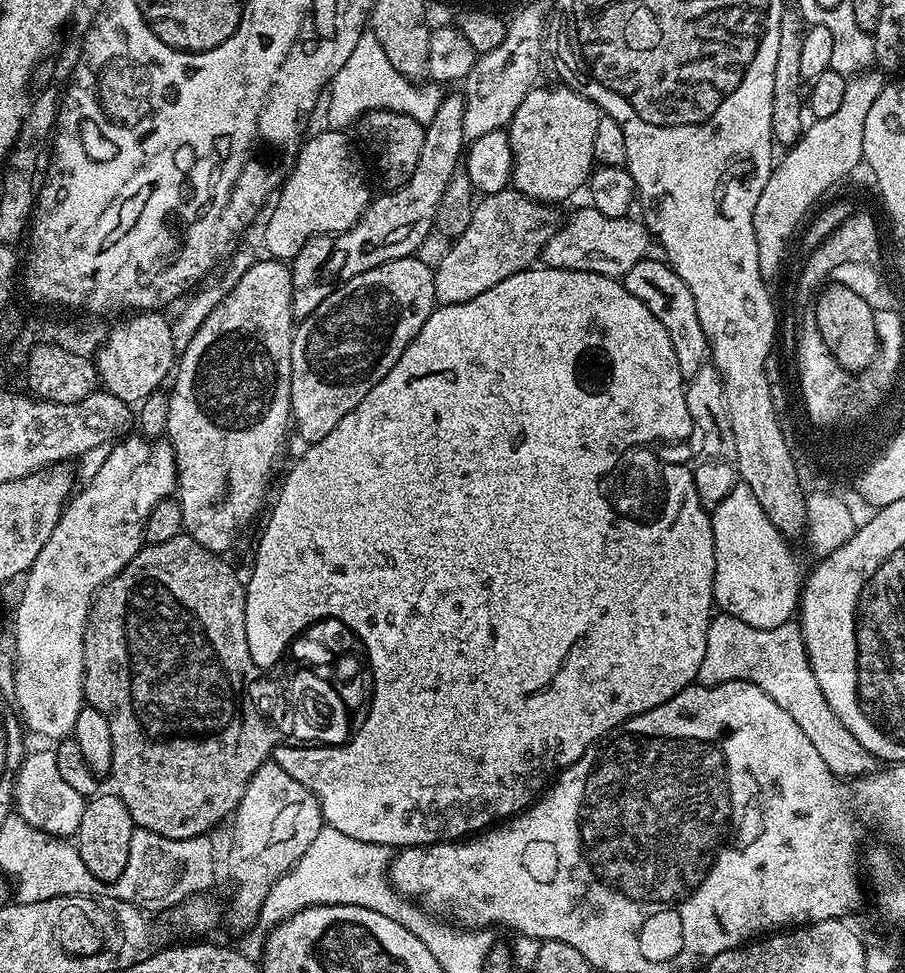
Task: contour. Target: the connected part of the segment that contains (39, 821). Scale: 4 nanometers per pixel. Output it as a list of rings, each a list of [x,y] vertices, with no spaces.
[[[50,748],[38,750],[25,758],[14,778],[13,799],[15,811],[24,821],[52,836],[63,838],[75,835],[87,804],[86,798],[63,780],[55,751]]]

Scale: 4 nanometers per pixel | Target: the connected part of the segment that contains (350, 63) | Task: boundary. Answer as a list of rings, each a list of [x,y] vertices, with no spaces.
[[[366,30],[359,36],[358,43],[350,52],[350,57],[331,80],[320,105],[308,116],[307,133],[316,135],[327,131],[343,131],[351,123],[352,125],[357,123],[365,113],[376,112],[378,109],[405,113],[426,126],[433,120],[435,111],[438,110],[444,97],[443,89],[439,85],[427,85],[413,84],[398,73],[384,54],[375,34]]]

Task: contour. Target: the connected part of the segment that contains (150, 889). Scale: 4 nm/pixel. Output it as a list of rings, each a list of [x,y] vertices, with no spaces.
[[[145,828],[133,829],[130,856],[126,868],[111,884],[96,880],[92,896],[104,895],[107,899],[128,901],[150,914],[181,906],[192,896],[207,893],[214,882],[214,850],[207,835],[194,838],[165,838]]]

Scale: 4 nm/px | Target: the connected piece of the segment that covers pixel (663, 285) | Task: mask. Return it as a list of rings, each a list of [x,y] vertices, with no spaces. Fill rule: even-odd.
[[[663,259],[639,260],[629,272],[622,277],[622,283],[634,298],[638,298],[666,326],[666,334],[670,334],[670,342],[674,342],[674,354],[678,358],[678,370],[685,378],[698,374],[698,370],[706,367],[709,359],[708,339],[702,330],[702,322],[698,322],[698,310],[694,306],[694,294],[690,294],[690,286],[678,278],[671,264]]]

